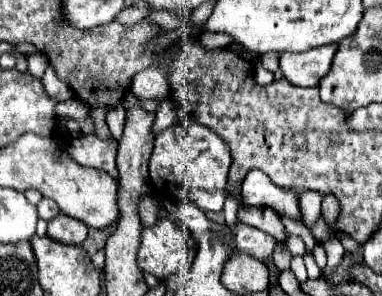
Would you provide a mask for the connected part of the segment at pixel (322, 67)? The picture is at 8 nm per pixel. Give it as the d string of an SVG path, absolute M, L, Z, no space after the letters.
M324 45L308 53L280 53L282 75L296 87L316 87L330 71L338 45Z

